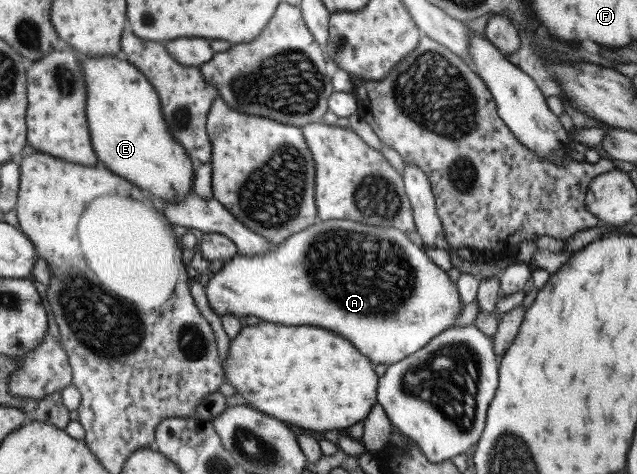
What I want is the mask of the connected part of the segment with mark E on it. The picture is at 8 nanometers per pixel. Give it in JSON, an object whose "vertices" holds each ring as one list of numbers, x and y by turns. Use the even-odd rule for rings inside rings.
{"vertices":[[86,55,84,58,85,60,80,62,80,71,87,89,85,113,88,119,90,143,98,157,97,161,102,161,102,165,118,177,150,192,157,206,166,201,177,201,177,197,182,198,187,195,191,191,192,171,196,168,196,164,167,130,158,96,148,80,144,79,129,61,116,59,114,55,108,57]]}

